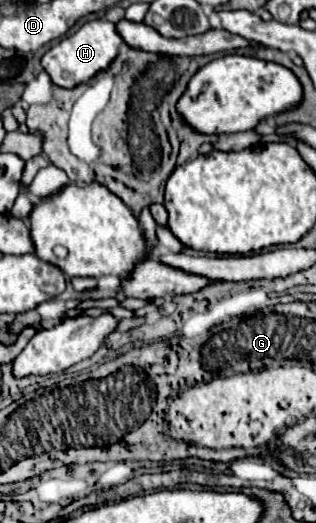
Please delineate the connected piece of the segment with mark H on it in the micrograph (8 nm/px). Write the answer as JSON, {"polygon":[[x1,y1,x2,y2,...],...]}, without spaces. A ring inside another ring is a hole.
{"polygon":[[105,18,91,20,91,22,85,22,75,34,65,36,53,48,49,48,41,58,41,66,45,68,45,72,49,74,53,84,71,90,71,88,91,80,97,72,105,70,111,64,111,60,117,56,121,44,123,44,123,40,115,32,115,26,109,20,105,20]]}

